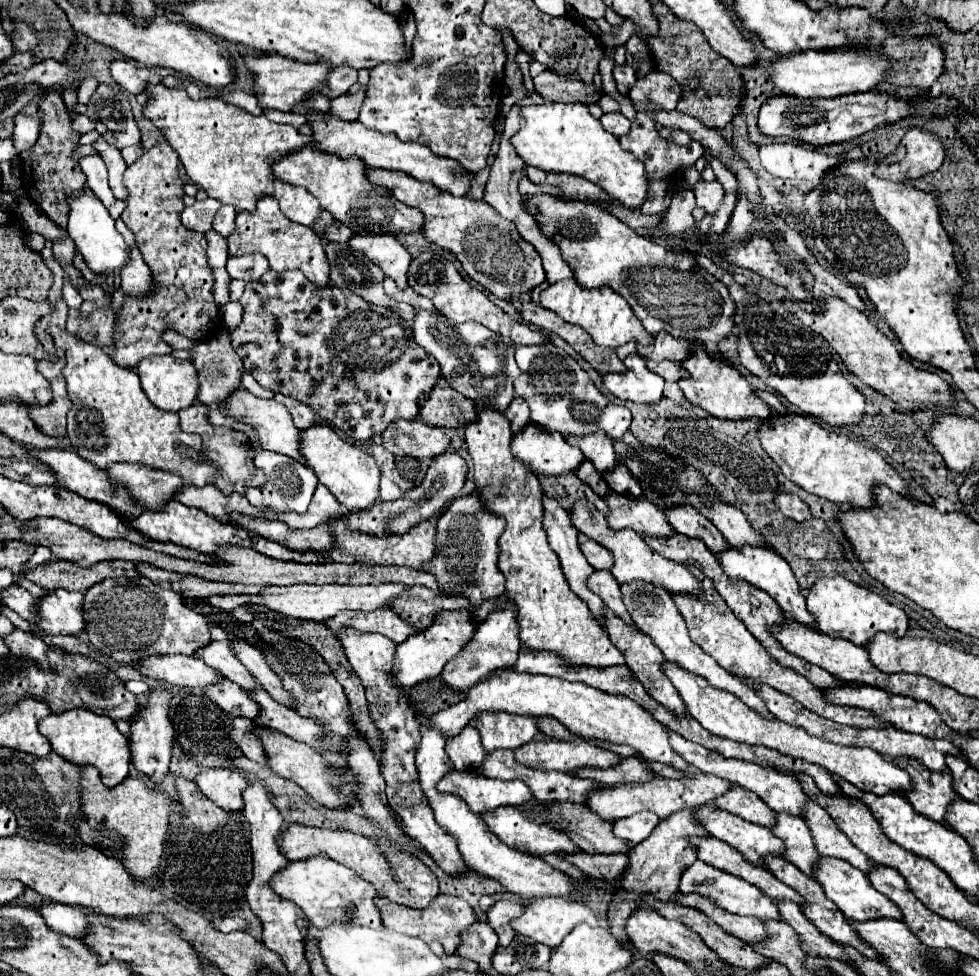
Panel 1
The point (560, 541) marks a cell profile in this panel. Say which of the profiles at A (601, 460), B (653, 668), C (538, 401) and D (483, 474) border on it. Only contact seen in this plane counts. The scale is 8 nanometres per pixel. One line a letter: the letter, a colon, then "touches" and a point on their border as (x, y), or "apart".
A: apart
B: touches (605, 619)
C: apart
D: touches (562, 570)

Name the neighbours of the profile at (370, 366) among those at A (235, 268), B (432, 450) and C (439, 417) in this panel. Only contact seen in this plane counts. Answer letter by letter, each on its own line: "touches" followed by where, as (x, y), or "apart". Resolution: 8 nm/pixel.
A: touches (259, 277)
B: touches (398, 419)
C: touches (426, 394)

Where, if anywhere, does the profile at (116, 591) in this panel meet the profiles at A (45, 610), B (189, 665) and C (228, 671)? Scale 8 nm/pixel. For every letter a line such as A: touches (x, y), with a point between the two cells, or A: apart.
A: touches (83, 612)
B: touches (165, 654)
C: touches (207, 643)

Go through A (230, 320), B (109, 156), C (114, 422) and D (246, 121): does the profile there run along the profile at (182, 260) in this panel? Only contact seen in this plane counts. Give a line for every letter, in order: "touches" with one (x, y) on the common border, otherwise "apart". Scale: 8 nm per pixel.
A: touches (221, 318)
B: touches (124, 183)
C: touches (120, 365)
D: touches (174, 150)

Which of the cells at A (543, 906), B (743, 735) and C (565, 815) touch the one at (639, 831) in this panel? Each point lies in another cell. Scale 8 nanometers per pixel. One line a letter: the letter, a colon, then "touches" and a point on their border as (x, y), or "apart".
A: apart
B: apart
C: touches (621, 838)

